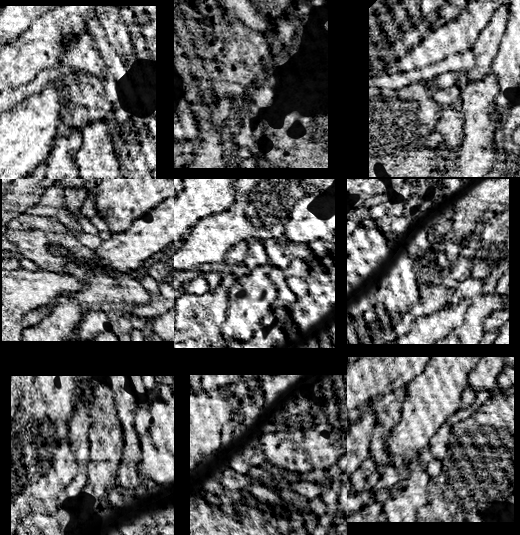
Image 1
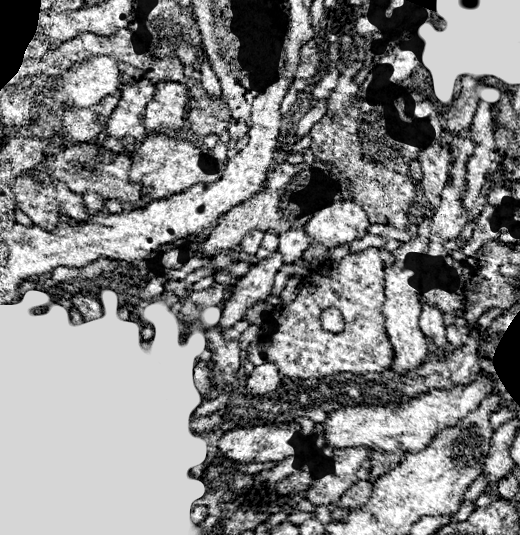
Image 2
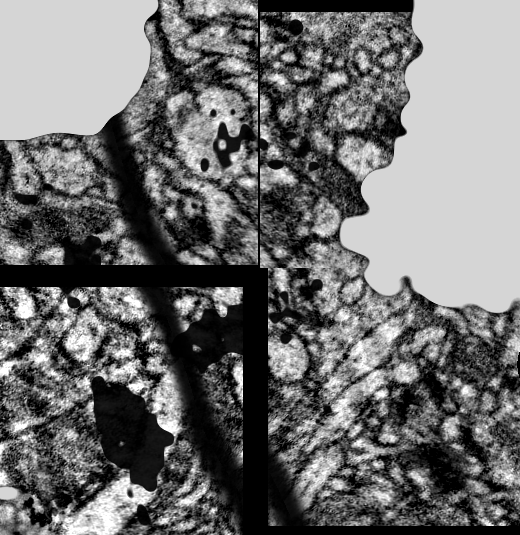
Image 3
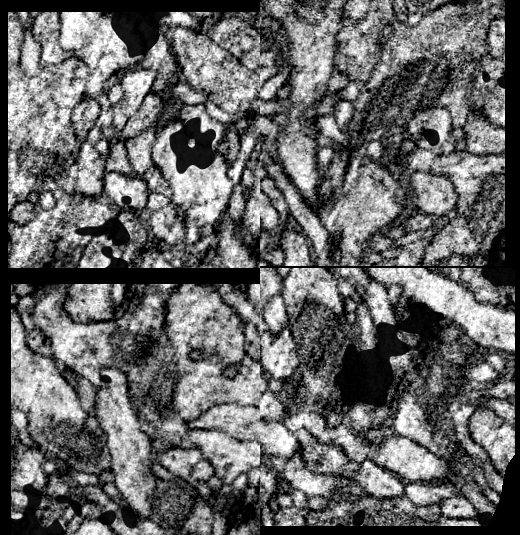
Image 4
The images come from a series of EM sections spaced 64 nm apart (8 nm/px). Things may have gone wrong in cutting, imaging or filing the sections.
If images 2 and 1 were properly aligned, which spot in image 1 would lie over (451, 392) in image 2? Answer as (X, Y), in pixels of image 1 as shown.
(440, 308)

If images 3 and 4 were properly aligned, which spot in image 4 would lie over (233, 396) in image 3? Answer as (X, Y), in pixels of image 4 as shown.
(299, 345)

